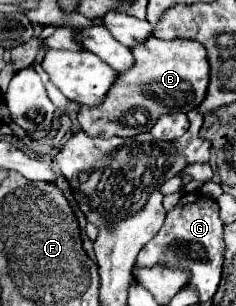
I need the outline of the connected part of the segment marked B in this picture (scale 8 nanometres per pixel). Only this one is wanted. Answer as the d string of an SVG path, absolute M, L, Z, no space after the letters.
M155 36L145 38L131 48L135 64L133 68L117 74L109 92L97 106L81 106L77 120L83 132L91 136L135 136L149 132L155 120L169 112L189 112L199 106L205 98L209 82L209 64L207 54L199 42L193 40L161 40Z

